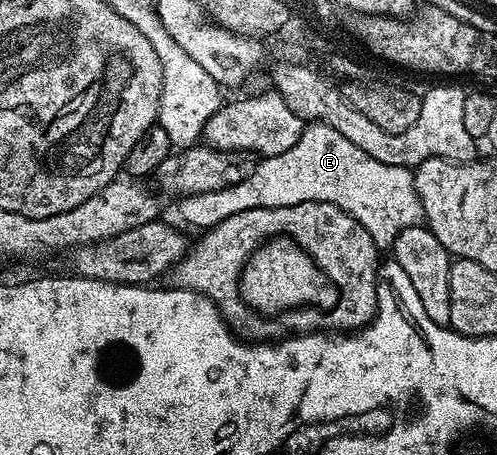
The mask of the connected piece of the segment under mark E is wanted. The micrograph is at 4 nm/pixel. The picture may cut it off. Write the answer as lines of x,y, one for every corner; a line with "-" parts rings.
320,122
304,125
301,136
297,140
297,144
293,144
293,148
289,148
289,152
281,152
281,156
269,156
262,160
256,161
255,170
245,180
241,180
241,184
233,184
233,188
221,188
217,192
201,192
200,194
188,194
180,197
179,202
179,218
180,223
188,222
191,226
200,226
200,231
206,232
211,227
221,224
221,220
225,220
229,216
237,216
239,212
249,212
259,208
285,208
286,206
296,206
297,204
305,204
306,202
324,202
325,204
333,204
337,208
341,208
349,216
353,216
353,220
357,220
361,224
361,228
365,228
365,232
369,232
369,236
373,236
376,247
380,251
390,251
395,245
397,236
401,232
405,232
405,228
420,225
424,221
423,209
421,208
421,200
415,191
415,175
406,166
394,166
393,164
381,164
381,160
373,160
373,156
368,156
365,152
361,152
361,148
357,148
357,144
345,140
345,136
341,136
341,132
337,132
337,128
329,128

